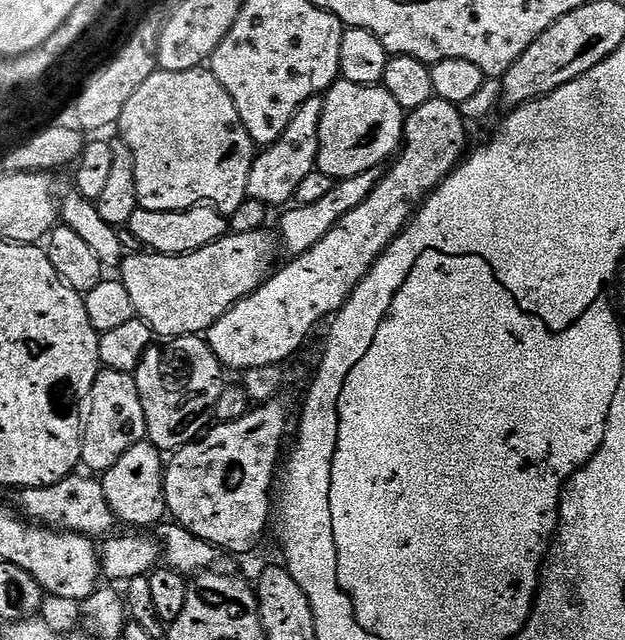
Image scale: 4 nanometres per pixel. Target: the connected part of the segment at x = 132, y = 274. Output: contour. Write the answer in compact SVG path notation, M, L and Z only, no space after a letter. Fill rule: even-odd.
M239 231L236 235L228 233L216 243L184 255L128 254L121 264L121 282L125 289L129 289L129 298L133 300L136 316L144 319L152 332L164 340L176 339L182 335L202 336L234 303L253 294L261 284L267 282L276 266L277 239L274 234L271 235L263 231Z

